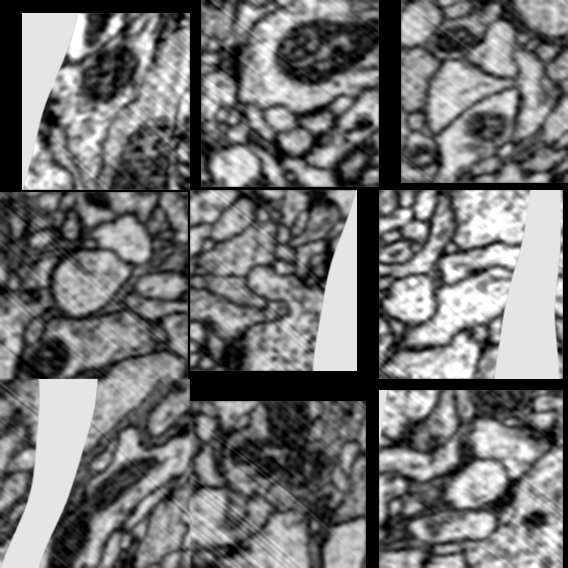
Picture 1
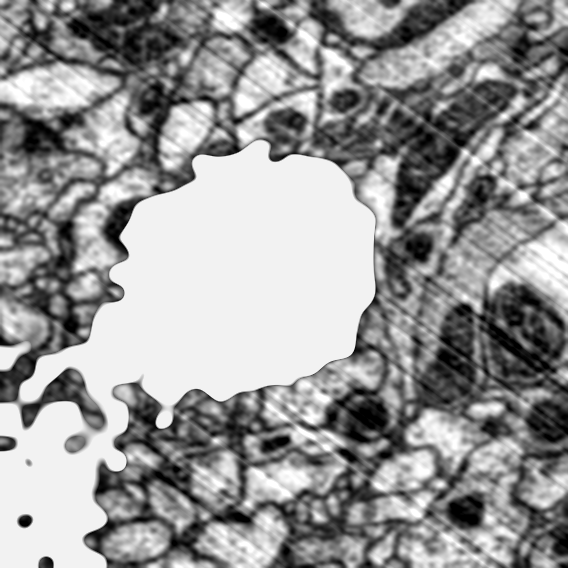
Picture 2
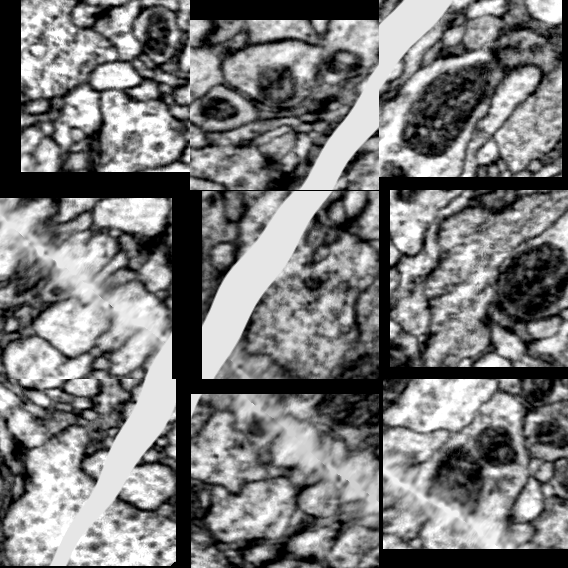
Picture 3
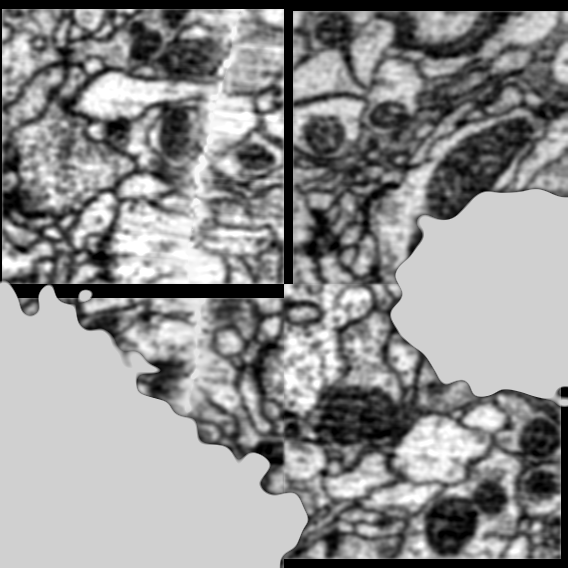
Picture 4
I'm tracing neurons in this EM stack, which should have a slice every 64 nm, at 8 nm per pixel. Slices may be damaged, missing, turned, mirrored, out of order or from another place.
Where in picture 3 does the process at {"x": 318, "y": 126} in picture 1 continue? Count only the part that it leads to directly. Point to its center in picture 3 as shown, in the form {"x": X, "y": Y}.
{"x": 140, "y": 214}

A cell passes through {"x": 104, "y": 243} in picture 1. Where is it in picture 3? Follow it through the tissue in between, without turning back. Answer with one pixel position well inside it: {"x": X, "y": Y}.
{"x": 74, "y": 330}

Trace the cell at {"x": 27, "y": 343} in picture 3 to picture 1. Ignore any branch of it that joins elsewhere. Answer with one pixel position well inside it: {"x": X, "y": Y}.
{"x": 85, "y": 283}

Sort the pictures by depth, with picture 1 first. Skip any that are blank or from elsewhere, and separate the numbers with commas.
1, 2, 4, 3

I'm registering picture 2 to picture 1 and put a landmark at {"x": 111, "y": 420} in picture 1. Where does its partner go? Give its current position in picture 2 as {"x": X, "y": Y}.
{"x": 468, "y": 45}

